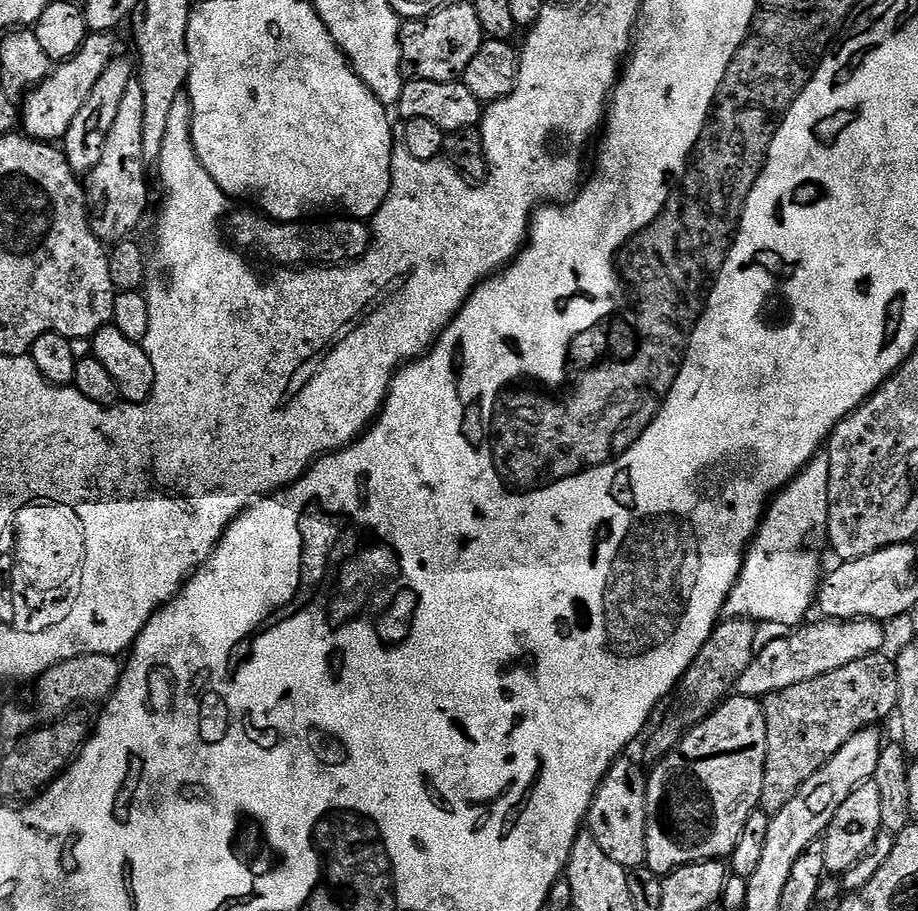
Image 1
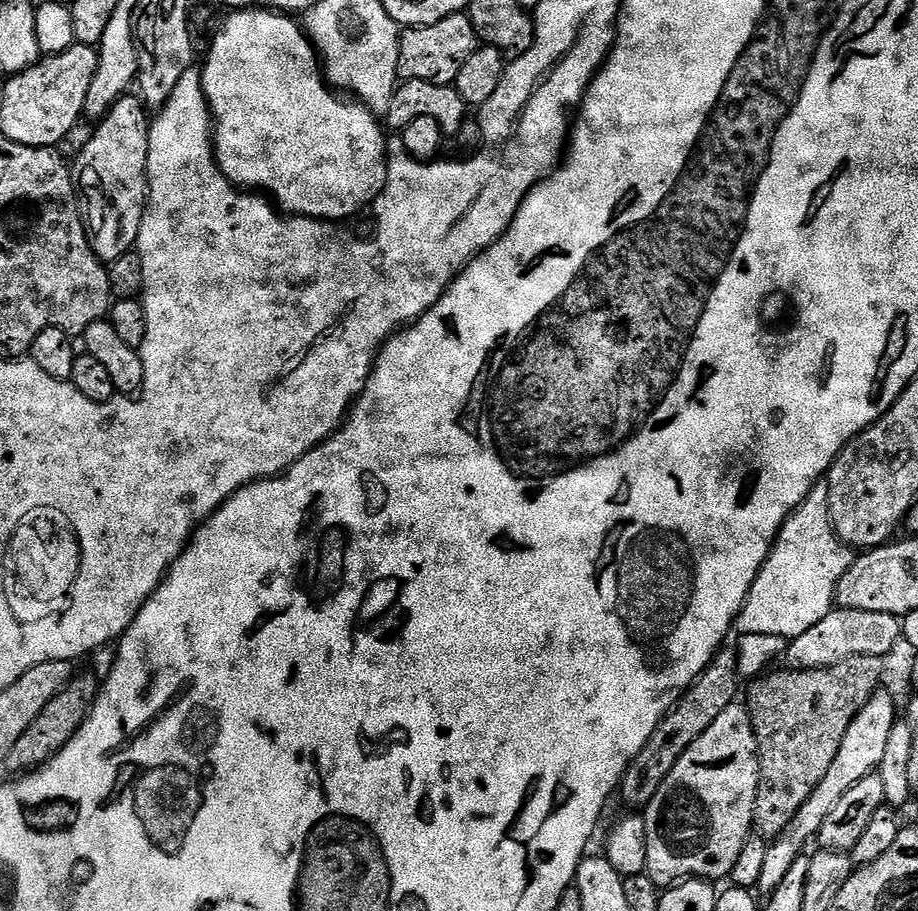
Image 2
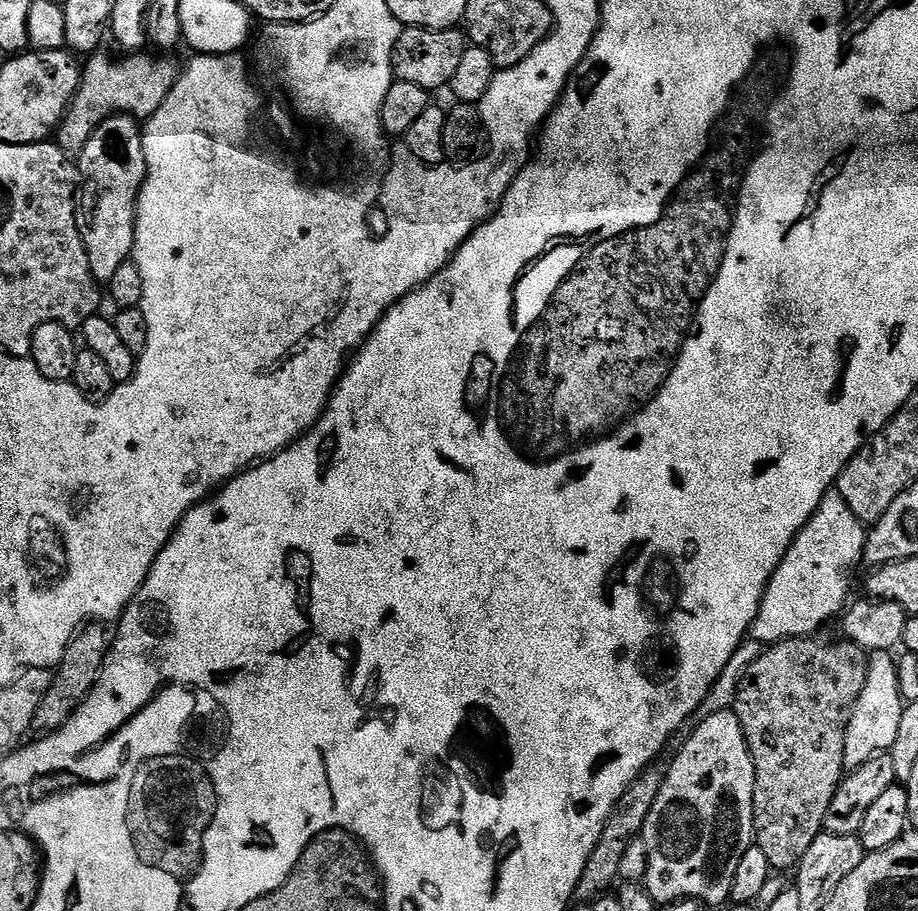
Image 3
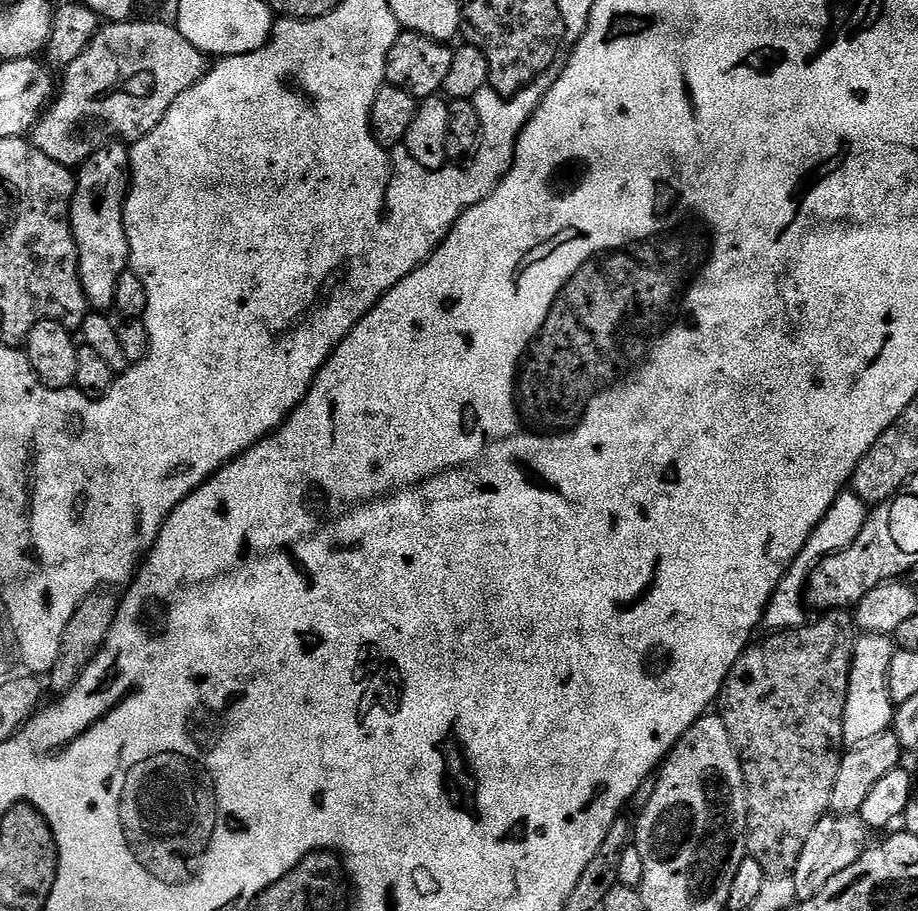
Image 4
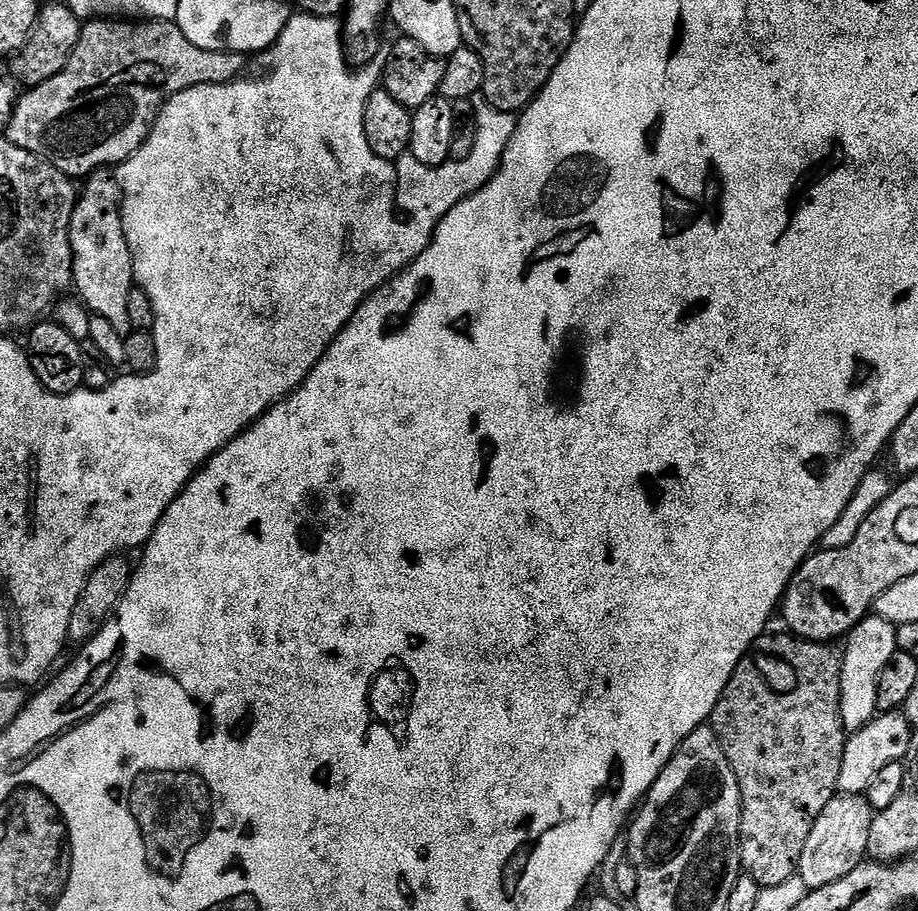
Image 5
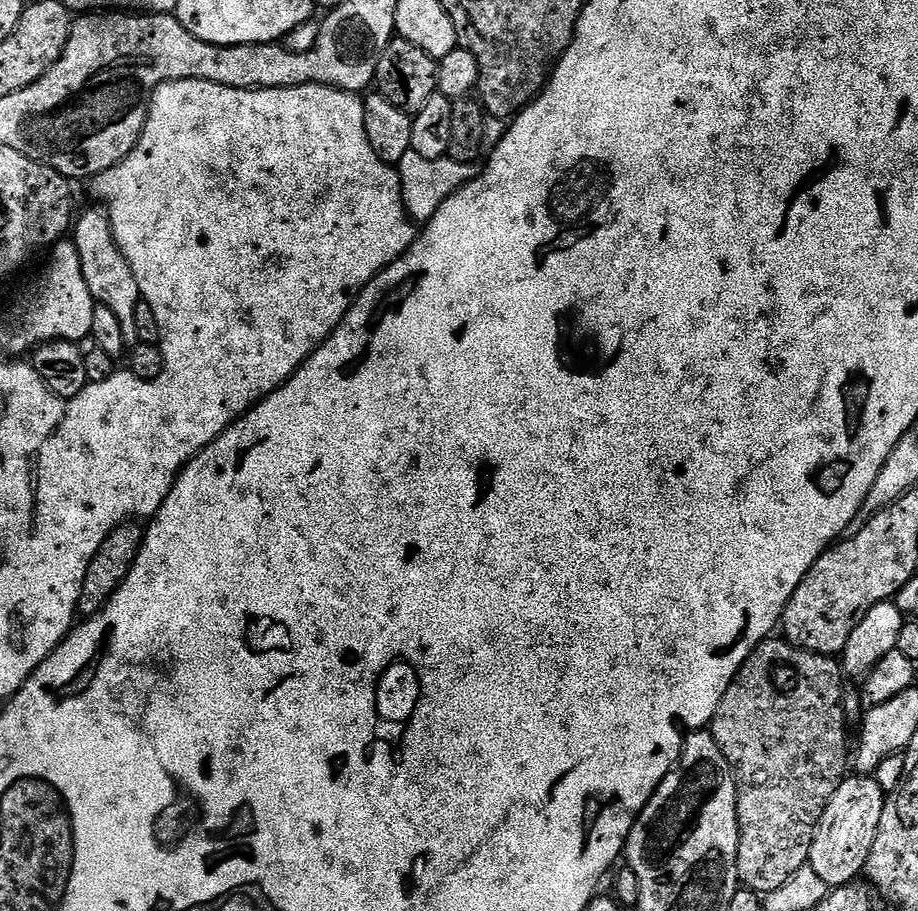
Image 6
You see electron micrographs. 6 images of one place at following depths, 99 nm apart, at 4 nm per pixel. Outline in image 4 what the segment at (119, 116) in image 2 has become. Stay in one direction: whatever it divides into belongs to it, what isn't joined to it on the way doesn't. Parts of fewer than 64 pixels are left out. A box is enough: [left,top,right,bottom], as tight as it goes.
[72,142,132,310]

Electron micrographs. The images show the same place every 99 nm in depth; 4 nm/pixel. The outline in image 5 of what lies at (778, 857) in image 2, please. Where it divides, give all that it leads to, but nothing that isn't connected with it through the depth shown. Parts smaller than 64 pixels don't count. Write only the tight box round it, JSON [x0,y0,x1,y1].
[840,614,896,734]

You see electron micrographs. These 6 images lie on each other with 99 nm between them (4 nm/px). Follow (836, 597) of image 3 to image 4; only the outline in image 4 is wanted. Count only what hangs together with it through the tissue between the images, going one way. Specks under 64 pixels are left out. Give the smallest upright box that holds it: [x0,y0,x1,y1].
[762,490,869,633]

